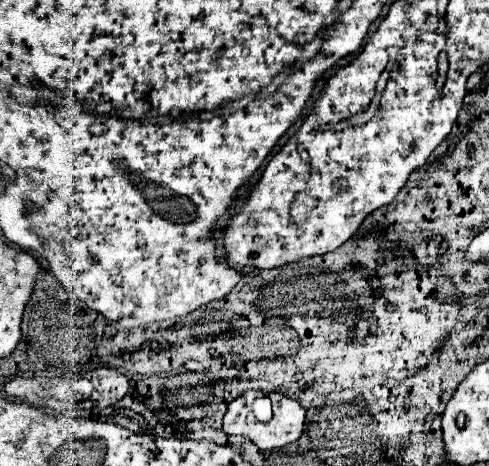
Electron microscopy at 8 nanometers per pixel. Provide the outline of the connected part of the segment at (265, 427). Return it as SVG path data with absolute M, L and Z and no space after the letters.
M245 392L243 396L235 398L227 406L227 414L223 418L223 432L229 434L229 436L245 436L245 438L249 438L261 450L283 448L283 446L299 440L301 434L303 434L303 428L305 428L305 408L297 400L291 400L291 398L287 398L283 394L277 394L277 392L271 392L267 396L271 398L271 404L273 404L273 418L267 424L259 422L255 418L253 410L251 410L253 400L259 398L259 392Z

